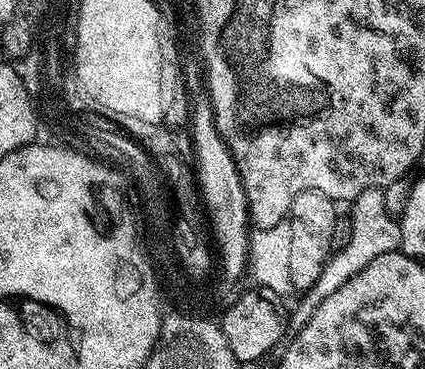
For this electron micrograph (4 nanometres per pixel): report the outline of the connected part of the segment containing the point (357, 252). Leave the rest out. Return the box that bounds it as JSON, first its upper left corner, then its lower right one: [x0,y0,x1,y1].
[290,189,400,331]

